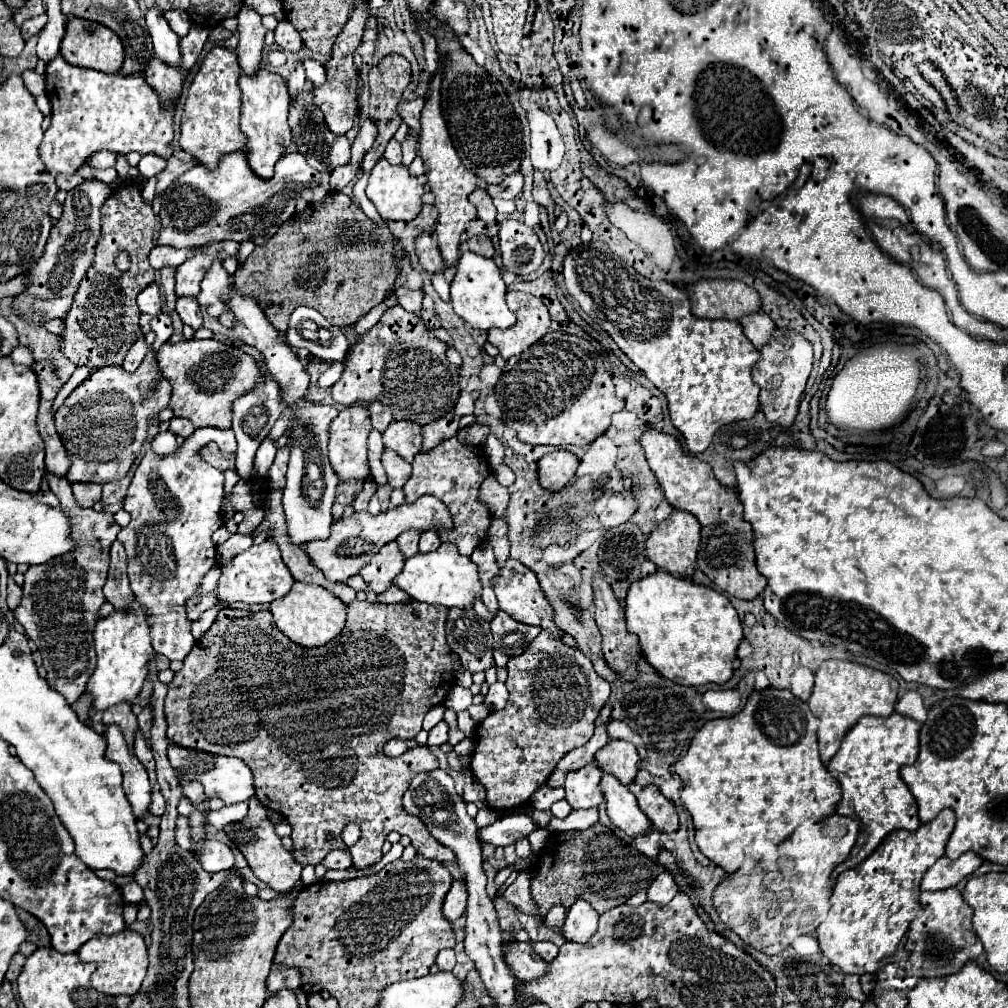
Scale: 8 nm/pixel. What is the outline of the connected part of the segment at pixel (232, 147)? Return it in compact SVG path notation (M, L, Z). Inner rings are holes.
M217 46L201 62L199 72L193 78L187 92L179 142L187 154L191 154L199 164L203 164L209 170L215 170L225 154L243 150L247 146L247 136L239 128L239 116L241 116L241 102L239 102L241 92L237 90L239 74L241 68L237 64L235 52Z

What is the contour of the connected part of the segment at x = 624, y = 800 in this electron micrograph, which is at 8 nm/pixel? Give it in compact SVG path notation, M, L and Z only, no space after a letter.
M599 768L599 772L601 772L599 788L605 796L609 820L617 828L621 828L627 836L637 836L637 834L647 832L651 822L641 812L641 808L635 800L635 794L627 786L623 786L617 778L613 778L613 774L605 772L603 768Z

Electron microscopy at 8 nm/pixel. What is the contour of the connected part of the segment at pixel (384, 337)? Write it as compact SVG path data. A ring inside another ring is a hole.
M395 304L383 312L381 320L357 344L355 344L353 328L345 328L345 336L349 338L351 344L351 356L341 378L331 388L331 396L339 406L379 400L381 404L389 406L395 420L411 420L419 426L431 424L453 410L461 392L457 366L449 364L449 360L445 358L445 344L437 340L431 330L425 328L419 314L411 314L403 310L399 304Z

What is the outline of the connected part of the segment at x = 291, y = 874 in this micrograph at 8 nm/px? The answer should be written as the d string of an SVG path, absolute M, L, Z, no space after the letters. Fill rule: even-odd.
M251 798L249 800L249 814L243 820L225 826L225 832L231 838L231 842L241 850L241 854L249 862L249 868L253 870L253 874L259 880L263 880L269 888L273 888L277 892L289 892L301 880L303 866L293 858L291 852L287 852L281 846L281 840L275 834L273 824L267 818L267 808L261 806L257 798Z

